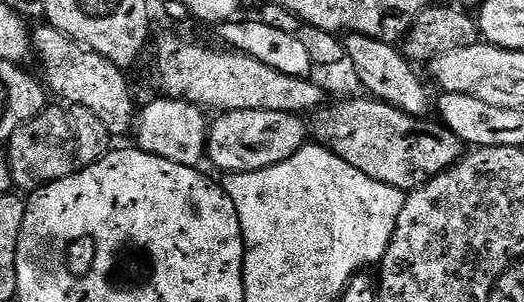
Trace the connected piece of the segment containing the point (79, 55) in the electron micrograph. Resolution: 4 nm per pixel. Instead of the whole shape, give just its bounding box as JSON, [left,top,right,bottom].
[31,25,135,136]

